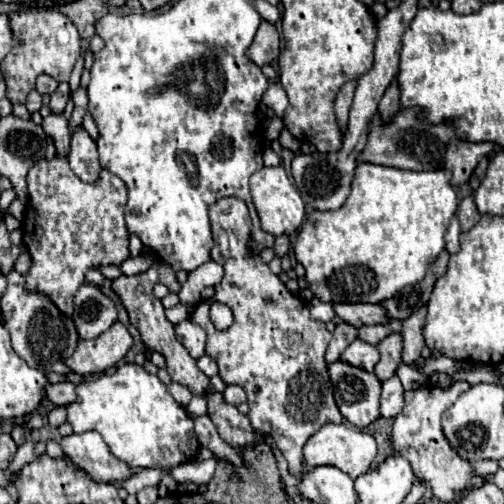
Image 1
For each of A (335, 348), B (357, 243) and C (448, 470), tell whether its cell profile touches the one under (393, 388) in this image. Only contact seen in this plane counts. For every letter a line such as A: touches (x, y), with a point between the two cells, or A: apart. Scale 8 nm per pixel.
A: apart
B: apart
C: touches (403, 406)

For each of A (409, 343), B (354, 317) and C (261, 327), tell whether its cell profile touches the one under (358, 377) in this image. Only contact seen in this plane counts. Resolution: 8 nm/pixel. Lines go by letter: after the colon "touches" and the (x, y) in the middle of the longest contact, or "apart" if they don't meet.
A: apart
B: apart
C: touches (333, 394)

